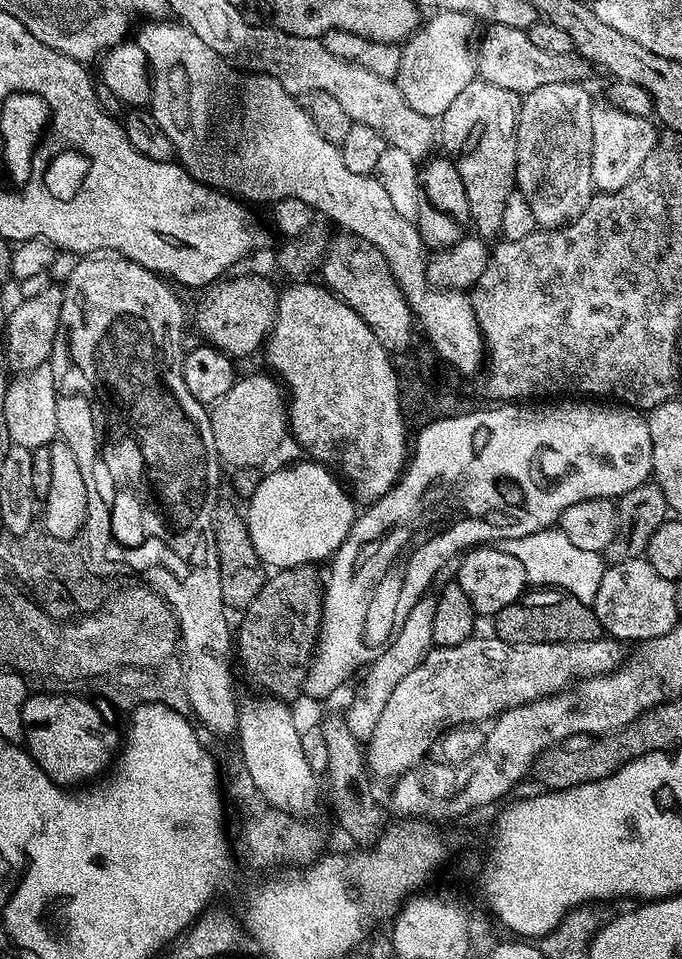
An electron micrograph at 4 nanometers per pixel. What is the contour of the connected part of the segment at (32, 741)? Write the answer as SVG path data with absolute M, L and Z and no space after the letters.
M36 696L36 700L28 704L24 712L28 733L22 738L23 743L32 761L55 784L80 786L95 781L99 777L96 775L117 759L118 738L106 711L107 705L99 701L98 708L88 708L88 704L80 704L80 700L60 700L60 696Z

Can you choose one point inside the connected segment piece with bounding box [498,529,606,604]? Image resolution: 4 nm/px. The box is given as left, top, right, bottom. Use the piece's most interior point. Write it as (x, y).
(550, 560)

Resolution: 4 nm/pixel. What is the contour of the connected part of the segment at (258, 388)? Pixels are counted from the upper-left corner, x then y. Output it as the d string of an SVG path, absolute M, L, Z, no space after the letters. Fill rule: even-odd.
M241 375L228 393L211 405L210 426L214 430L216 453L225 465L232 464L233 469L264 466L279 450L284 436L286 440L289 435L285 393L281 385L271 375L268 376Z

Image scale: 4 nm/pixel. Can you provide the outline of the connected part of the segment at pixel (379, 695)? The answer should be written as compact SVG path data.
M425 596L415 604L413 610L407 615L402 630L393 637L391 645L385 652L367 667L363 673L364 680L358 692L358 698L351 702L348 710L344 712L347 728L357 740L367 740L372 736L377 726L378 717L386 706L386 701L394 692L398 683L406 678L407 674L416 670L426 658L426 654L432 651L433 645L433 624L436 599L432 596Z

